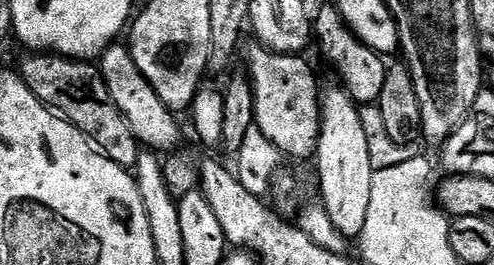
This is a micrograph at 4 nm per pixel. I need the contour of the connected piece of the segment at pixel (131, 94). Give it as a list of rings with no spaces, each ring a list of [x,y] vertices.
[[[121,42],[110,44],[99,57],[99,67],[115,106],[119,106],[123,118],[131,126],[137,143],[157,154],[173,150],[168,148],[175,147],[181,140],[181,128],[177,125],[178,117],[169,111],[168,106],[159,98],[159,94],[155,94],[147,78],[143,78],[128,47]]]

